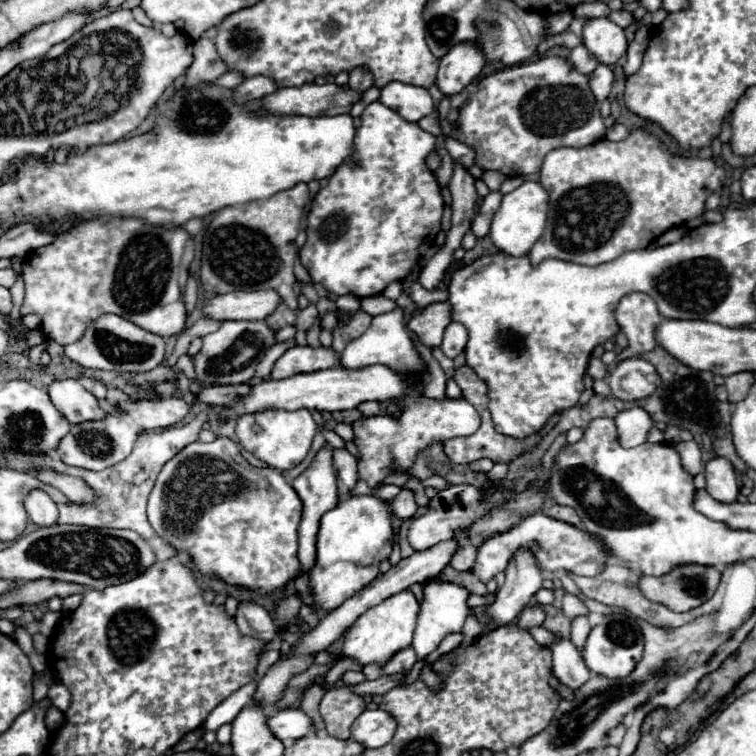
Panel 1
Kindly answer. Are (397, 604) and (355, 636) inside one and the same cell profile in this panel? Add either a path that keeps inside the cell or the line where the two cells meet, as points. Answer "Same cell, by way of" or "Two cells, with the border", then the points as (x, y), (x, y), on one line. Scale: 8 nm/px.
Same cell, by way of (381, 629)

